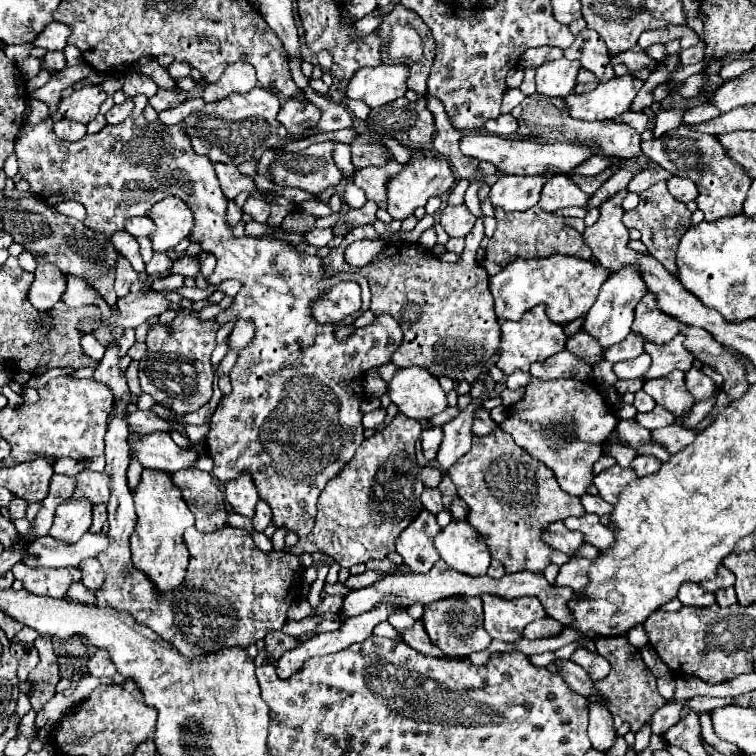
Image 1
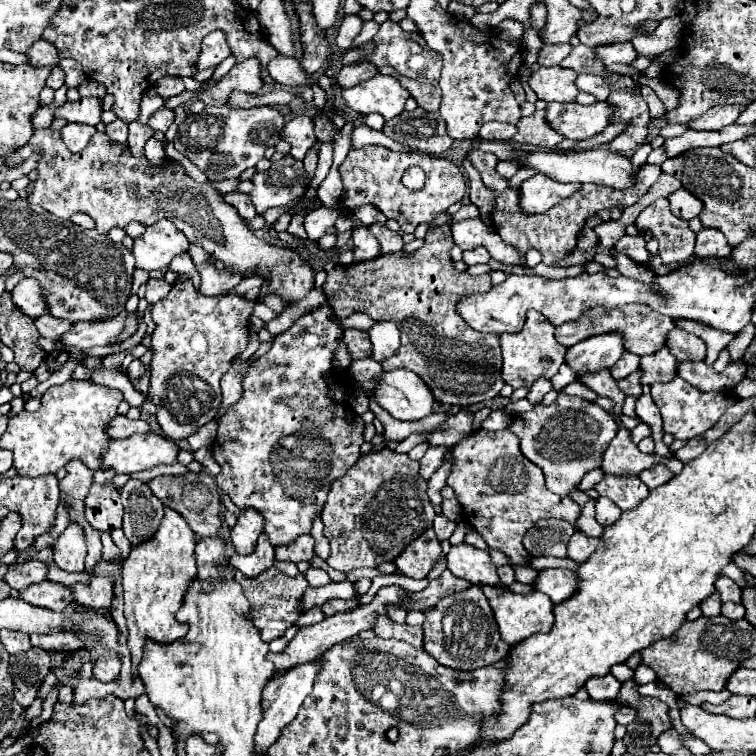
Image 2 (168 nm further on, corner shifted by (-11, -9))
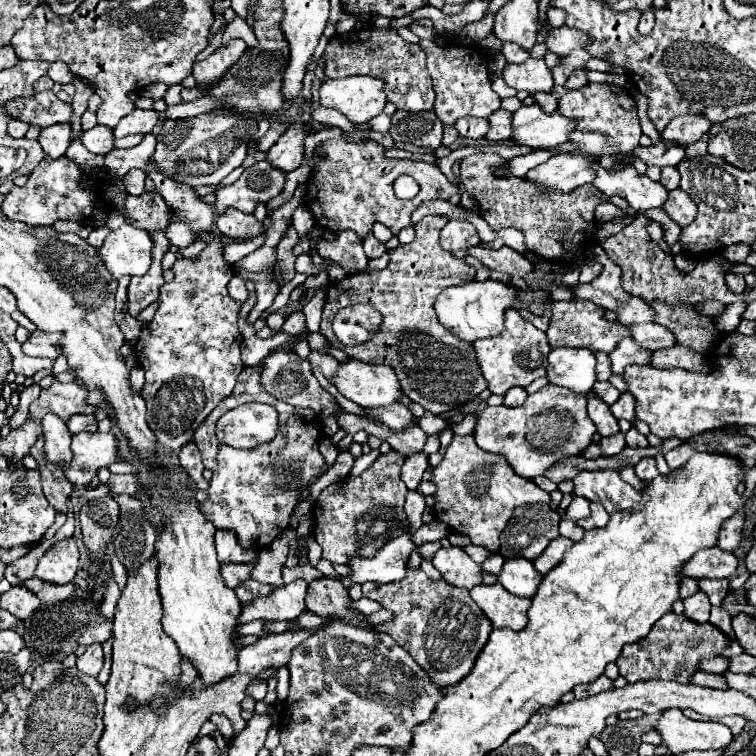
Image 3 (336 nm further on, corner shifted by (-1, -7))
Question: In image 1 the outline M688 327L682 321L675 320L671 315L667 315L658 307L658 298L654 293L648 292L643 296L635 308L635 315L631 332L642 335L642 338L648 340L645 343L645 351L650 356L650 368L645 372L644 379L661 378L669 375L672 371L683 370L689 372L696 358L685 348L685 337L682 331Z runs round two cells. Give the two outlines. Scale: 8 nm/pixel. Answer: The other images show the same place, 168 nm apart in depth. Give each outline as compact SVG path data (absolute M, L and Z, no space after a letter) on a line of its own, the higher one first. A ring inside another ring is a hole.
M648 292L635 308L631 332L642 335L651 343L669 343L676 335L688 327L682 321L675 320L658 307L658 298Z
M683 334L676 335L669 343L645 343L645 351L650 356L650 368L644 379L661 378L672 371L689 372L696 358L685 348Z

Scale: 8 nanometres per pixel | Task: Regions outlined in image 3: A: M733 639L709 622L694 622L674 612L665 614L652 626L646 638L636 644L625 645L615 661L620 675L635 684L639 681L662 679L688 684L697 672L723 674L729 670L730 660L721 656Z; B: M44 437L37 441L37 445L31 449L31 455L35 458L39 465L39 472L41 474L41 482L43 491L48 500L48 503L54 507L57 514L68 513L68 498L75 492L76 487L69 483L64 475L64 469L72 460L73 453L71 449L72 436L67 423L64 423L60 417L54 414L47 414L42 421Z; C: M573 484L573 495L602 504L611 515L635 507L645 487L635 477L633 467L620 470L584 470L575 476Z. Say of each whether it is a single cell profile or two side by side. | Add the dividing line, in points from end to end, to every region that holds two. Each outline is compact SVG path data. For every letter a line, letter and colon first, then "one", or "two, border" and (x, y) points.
A: two, border (720, 656), (715, 655), (704, 659), (699, 664), (699, 670)
B: two, border (42, 439), (44, 442), (44, 459), (63, 470)
C: two, border (619, 470), (619, 474), (640, 491)

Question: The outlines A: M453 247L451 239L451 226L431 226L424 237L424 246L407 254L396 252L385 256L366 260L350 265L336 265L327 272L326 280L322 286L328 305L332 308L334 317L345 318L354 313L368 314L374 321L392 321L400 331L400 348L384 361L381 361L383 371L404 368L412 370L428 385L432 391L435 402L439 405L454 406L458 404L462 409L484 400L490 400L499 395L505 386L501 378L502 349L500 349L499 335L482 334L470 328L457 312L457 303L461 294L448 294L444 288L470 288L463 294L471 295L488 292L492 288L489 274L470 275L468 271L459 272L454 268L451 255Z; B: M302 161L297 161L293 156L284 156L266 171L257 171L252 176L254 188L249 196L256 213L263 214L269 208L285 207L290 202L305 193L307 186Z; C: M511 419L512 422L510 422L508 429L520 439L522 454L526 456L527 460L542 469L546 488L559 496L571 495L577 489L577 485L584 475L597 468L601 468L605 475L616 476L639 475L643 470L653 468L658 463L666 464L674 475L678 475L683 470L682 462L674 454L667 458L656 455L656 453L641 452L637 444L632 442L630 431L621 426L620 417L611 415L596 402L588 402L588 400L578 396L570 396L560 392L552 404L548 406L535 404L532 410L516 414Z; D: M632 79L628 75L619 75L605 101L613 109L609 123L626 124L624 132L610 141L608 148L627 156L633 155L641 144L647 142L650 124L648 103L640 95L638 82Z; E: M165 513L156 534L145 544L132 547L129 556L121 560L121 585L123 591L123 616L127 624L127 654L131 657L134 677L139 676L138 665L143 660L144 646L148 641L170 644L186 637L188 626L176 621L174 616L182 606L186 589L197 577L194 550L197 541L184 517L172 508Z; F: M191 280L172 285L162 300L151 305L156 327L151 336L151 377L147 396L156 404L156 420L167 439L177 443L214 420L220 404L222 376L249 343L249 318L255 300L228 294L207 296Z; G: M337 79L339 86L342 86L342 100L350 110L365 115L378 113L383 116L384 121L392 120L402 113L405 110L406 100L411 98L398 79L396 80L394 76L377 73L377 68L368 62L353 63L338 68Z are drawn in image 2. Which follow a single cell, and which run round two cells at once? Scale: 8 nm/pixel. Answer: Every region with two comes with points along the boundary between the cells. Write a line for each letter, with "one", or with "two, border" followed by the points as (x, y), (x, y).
A: one
B: one
C: two, border (614, 416), (612, 418), (619, 426), (604, 449), (601, 467)
D: one
E: one
F: one
G: two, border (377, 73), (360, 83), (342, 88)

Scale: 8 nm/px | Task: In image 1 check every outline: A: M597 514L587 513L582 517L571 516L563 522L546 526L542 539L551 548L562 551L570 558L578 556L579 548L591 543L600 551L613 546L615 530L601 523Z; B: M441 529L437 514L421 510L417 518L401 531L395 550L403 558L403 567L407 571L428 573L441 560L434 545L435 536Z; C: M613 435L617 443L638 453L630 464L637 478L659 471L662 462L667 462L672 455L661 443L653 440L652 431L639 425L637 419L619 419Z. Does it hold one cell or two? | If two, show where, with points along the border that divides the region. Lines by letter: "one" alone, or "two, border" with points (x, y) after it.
A: two, border (561, 523), (570, 529), (576, 530), (586, 542)
B: one
C: two, border (638, 455), (652, 454), (661, 462)

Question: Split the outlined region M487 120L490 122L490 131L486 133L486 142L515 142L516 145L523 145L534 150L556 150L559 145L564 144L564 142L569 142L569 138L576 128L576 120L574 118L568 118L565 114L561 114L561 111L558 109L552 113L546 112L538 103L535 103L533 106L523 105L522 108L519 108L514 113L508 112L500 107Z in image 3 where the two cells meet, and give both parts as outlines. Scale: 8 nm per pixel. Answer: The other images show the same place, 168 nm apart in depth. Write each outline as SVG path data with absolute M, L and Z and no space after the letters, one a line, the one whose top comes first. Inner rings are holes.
M535 103L516 110L512 116L513 142L530 149L556 150L559 145L569 142L576 128L576 120L561 114L558 109L546 112Z
M500 107L487 120L490 122L490 131L486 133L486 142L491 143L508 143L513 142L513 113L504 110Z

